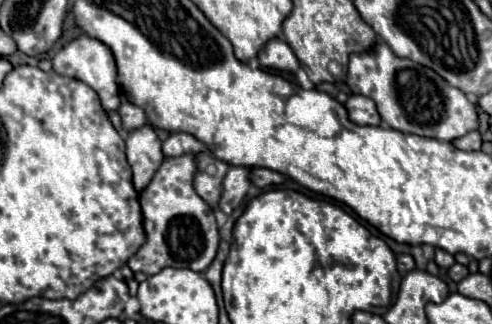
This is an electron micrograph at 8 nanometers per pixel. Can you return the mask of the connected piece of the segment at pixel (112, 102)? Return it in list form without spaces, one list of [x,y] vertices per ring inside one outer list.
[[[79,35],[77,39],[73,39],[69,45],[65,45],[55,57],[53,57],[53,71],[59,75],[67,75],[73,79],[79,79],[83,83],[87,83],[91,89],[95,89],[95,93],[101,99],[101,105],[105,111],[117,111],[121,105],[121,93],[119,93],[119,85],[117,85],[117,67],[115,67],[115,57],[111,53],[111,49],[101,43],[95,37],[89,35]]]

